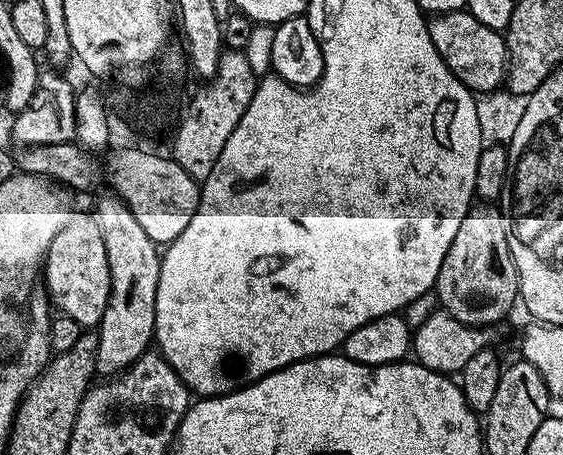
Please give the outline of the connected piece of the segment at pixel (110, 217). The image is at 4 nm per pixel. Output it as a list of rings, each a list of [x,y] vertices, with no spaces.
[[[116,194],[108,195],[98,198],[95,219],[99,231],[103,233],[103,246],[107,246],[107,270],[111,274],[111,290],[107,298],[107,310],[103,310],[103,318],[95,331],[97,333],[97,372],[116,374],[130,368],[144,352],[150,351],[154,343],[155,294],[159,291],[159,270],[163,252],[143,230],[143,226],[139,226],[135,214],[131,214],[129,207]]]

